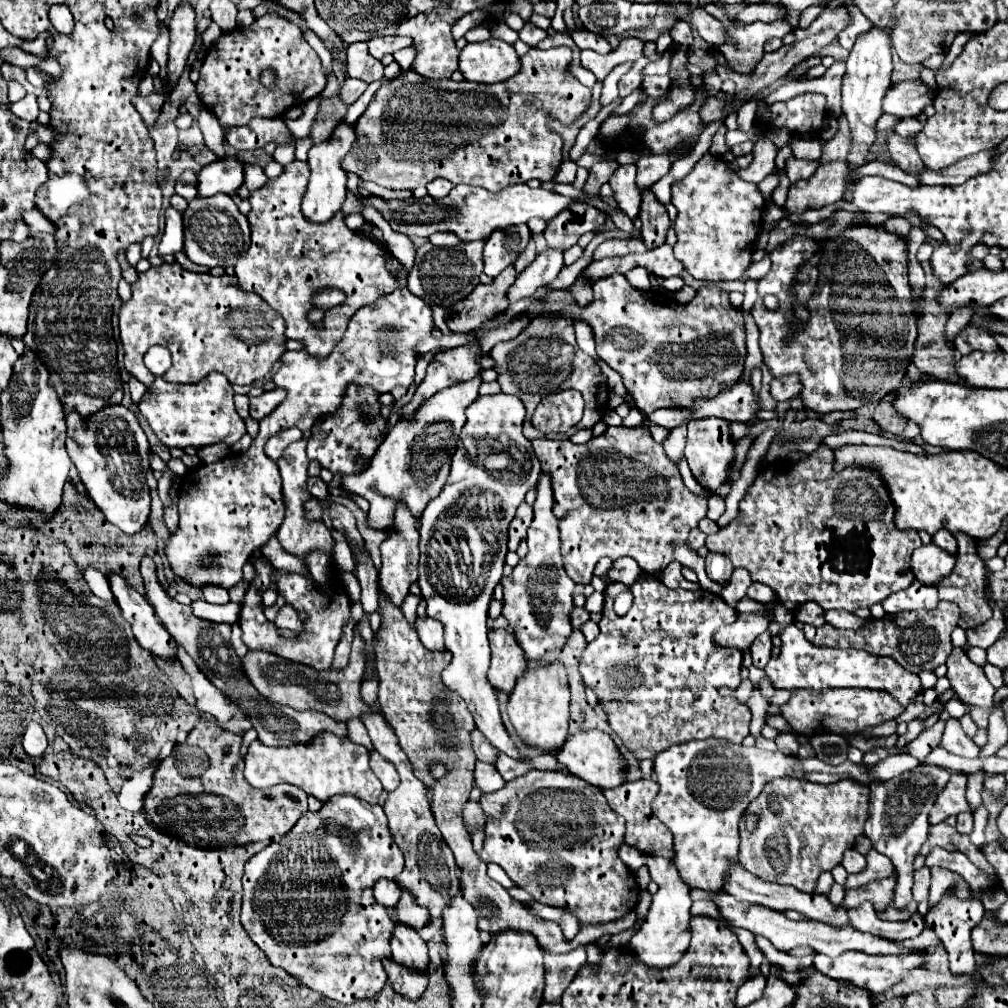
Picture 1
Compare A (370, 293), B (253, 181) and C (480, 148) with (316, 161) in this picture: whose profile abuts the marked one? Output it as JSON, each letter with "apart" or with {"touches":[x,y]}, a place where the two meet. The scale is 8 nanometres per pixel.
{"A":{"touches":[301,201]},"B":"apart","C":{"touches":[348,151]}}

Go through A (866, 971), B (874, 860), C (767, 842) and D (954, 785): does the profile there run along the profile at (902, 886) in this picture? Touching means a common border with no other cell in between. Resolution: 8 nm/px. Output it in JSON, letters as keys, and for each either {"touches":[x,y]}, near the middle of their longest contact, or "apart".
{"A":"apart","B":{"touches":[886,857]},"C":{"touches":[866,821]},"D":{"touches":[936,798]}}

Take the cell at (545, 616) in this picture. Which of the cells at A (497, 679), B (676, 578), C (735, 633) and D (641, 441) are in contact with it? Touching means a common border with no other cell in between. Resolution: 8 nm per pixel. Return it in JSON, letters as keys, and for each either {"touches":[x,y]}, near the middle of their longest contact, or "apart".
{"A":{"touches":[520,646]},"B":"apart","C":"apart","D":{"touches":[553,502]}}

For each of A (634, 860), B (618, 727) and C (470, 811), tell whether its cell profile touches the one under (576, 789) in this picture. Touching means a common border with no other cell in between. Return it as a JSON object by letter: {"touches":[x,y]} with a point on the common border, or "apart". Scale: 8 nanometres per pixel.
{"A":{"touches":[621,860]},"B":"apart","C":{"touches":[485,812]}}

